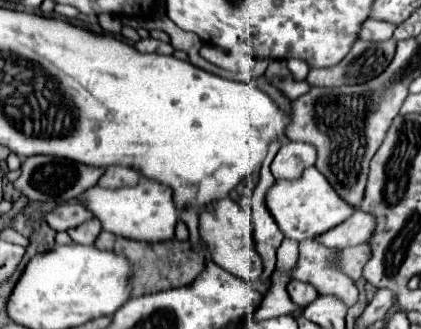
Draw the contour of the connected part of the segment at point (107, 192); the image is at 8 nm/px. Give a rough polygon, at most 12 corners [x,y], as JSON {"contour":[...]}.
{"contour":[[149,178],[93,186],[79,204],[103,230],[145,242],[173,238],[173,190]]}

